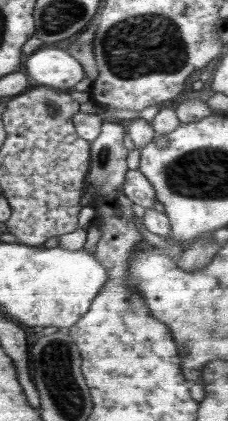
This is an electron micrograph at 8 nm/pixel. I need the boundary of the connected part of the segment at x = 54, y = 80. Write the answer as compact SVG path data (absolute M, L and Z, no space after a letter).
M59 47L35 51L27 57L25 69L34 85L57 90L74 90L74 86L85 78L83 66Z

